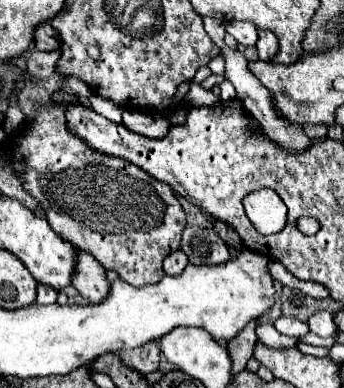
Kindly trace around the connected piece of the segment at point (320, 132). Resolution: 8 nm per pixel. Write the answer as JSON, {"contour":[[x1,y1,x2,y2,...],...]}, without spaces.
{"contour":[[303,125,304,132,308,135,309,139,316,141,316,139,322,139,327,137,327,128,323,125]]}

